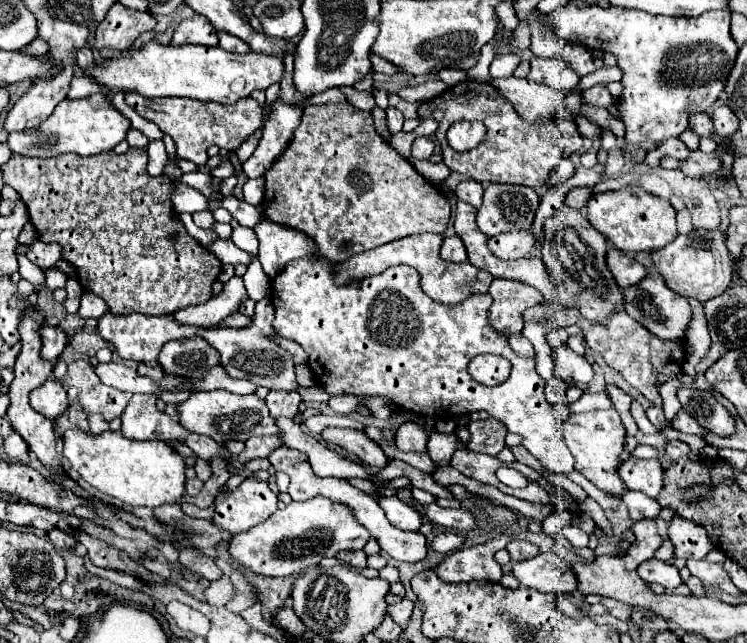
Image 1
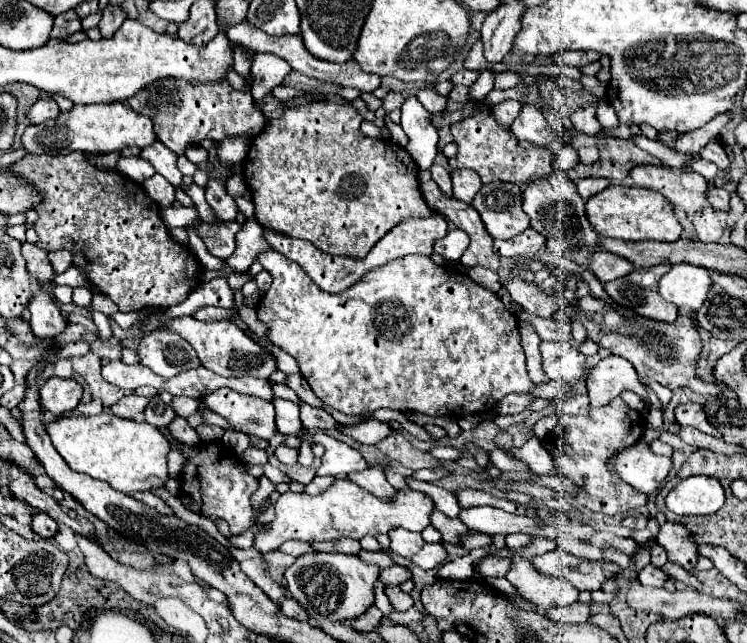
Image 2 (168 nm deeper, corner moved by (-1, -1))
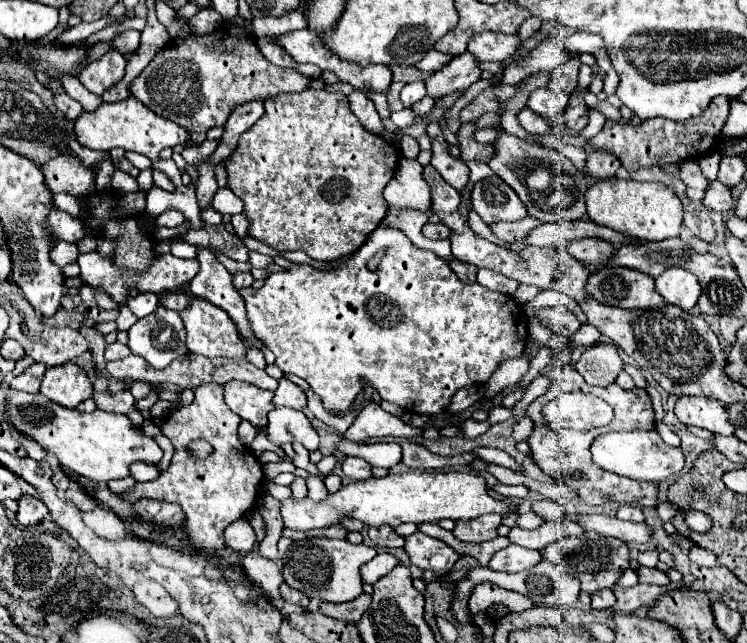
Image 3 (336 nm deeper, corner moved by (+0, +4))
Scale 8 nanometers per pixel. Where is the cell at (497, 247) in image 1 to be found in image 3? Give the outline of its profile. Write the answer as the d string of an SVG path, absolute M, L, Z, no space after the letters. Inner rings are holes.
M524 218L520 222L500 222L500 224L492 224L492 232L498 240L508 242L508 244L516 244L516 242L524 242L526 236L536 228L536 220L534 218Z

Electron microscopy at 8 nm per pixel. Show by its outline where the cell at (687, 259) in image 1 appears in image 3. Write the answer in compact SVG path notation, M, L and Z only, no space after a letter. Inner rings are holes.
M672 266L656 278L656 292L664 296L668 304L690 310L700 296L700 284L692 272Z

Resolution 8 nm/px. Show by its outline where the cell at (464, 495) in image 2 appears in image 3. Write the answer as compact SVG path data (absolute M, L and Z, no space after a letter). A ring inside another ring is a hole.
M410 470L404 474L388 474L384 478L370 478L362 482L350 482L340 486L338 492L328 494L324 500L310 500L306 498L288 498L282 500L280 512L284 526L290 530L314 530L314 528L328 528L340 524L346 516L360 520L366 526L382 526L388 524L396 528L404 522L424 524L424 522L438 522L442 518L452 520L470 520L478 518L488 512L502 514L508 508L518 508L516 504L498 502L490 498L486 480L474 472L420 472Z

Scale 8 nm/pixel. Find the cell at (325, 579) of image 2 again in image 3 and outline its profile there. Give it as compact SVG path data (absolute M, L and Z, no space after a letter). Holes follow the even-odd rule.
M312 538L312 540L292 542L292 546L282 558L282 566L284 566L282 576L290 588L304 592L308 598L342 604L342 602L356 600L364 592L360 568L362 564L372 560L376 554L378 552L372 546L366 546L366 544L356 546L356 544L350 544L348 540Z

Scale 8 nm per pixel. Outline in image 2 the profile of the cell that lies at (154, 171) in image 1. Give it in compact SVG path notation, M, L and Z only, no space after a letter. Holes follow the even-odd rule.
M119 157L117 169L119 169L119 173L127 175L129 179L133 179L137 183L143 183L145 179L155 175L153 165L141 157Z

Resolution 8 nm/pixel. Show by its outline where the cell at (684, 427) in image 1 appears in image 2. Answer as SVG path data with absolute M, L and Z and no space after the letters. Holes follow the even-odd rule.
M685 403L685 405L675 407L675 417L677 417L677 423L681 423L681 425L691 425L707 435L721 437L719 429L709 425L709 421L705 417L705 409L701 409L699 403Z

